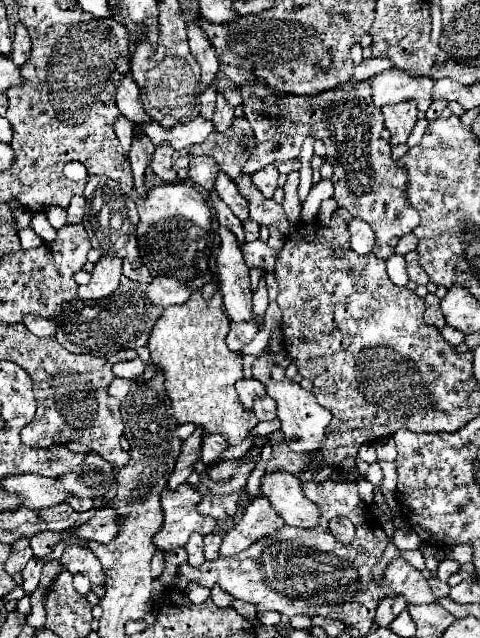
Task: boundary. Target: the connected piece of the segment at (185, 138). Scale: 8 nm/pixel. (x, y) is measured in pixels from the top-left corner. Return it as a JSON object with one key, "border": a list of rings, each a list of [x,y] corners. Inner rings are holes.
{"border":[[[197,116],[189,124],[175,124],[173,128],[163,128],[157,122],[145,126],[145,134],[149,136],[149,140],[153,140],[155,146],[159,146],[161,142],[167,142],[175,150],[201,144],[211,132],[213,132],[213,124],[209,120],[203,120],[201,116]]]}

